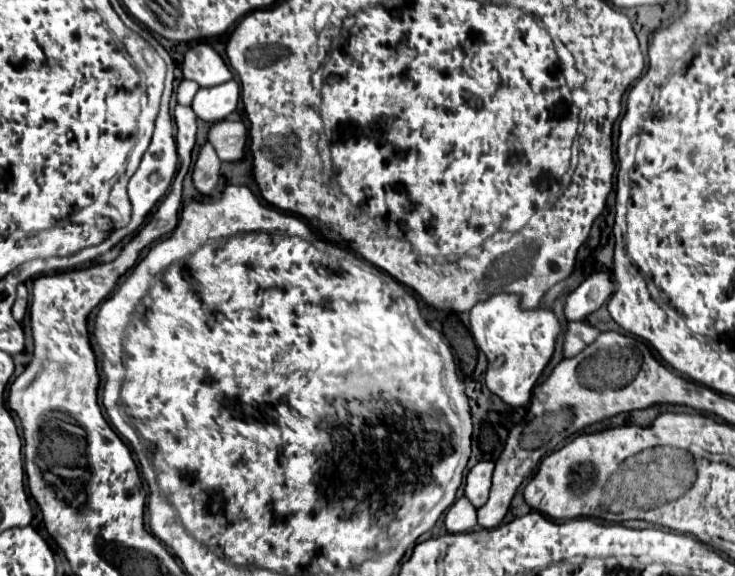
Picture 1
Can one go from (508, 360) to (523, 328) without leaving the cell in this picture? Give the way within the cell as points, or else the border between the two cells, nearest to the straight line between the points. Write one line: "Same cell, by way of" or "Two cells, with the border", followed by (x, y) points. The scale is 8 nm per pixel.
Same cell, by way of (513, 341)

